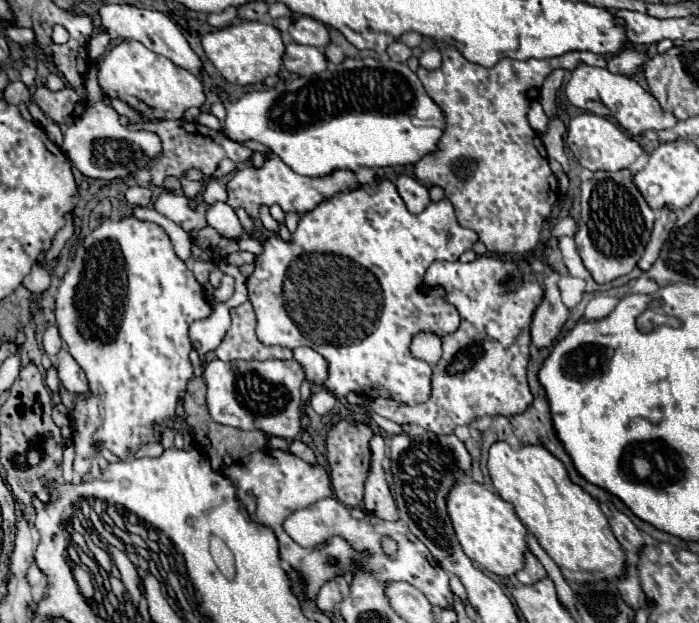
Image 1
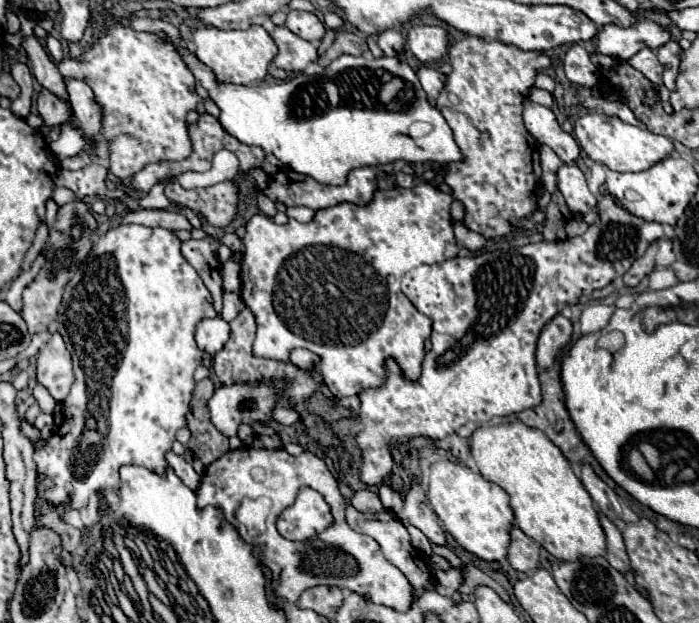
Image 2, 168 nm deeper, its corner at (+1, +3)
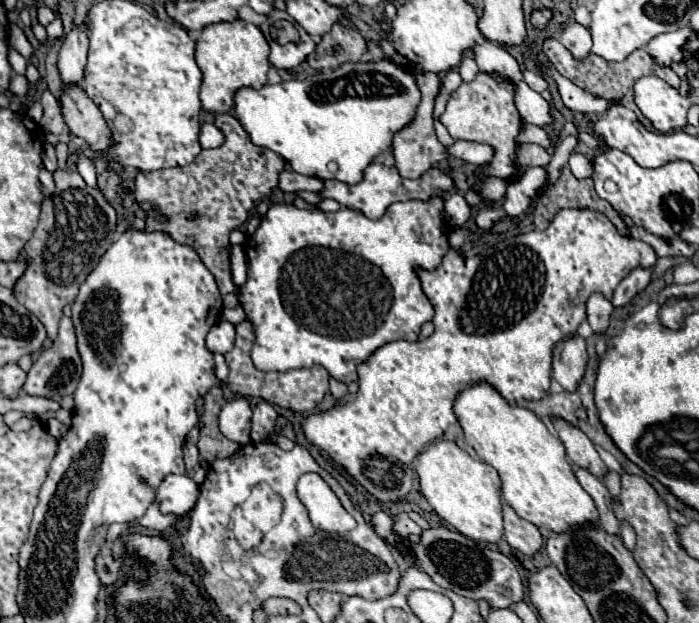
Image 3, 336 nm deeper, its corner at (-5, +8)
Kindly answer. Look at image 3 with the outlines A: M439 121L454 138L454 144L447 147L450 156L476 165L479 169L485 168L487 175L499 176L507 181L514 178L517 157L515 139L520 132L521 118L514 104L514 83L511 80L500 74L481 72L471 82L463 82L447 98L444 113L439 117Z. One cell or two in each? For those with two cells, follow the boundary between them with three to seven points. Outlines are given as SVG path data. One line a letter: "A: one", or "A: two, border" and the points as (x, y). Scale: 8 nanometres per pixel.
A: two, border (454, 141), (464, 139), (488, 143), (494, 152), (485, 168)

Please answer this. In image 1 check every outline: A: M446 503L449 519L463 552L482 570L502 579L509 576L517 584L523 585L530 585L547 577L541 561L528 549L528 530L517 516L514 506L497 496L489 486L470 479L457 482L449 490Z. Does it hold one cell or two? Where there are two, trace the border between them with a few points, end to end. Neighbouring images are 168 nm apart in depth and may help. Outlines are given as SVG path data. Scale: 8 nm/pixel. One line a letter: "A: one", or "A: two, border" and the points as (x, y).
A: two, border (528, 549), (523, 554), (522, 566), (513, 575), (513, 578)

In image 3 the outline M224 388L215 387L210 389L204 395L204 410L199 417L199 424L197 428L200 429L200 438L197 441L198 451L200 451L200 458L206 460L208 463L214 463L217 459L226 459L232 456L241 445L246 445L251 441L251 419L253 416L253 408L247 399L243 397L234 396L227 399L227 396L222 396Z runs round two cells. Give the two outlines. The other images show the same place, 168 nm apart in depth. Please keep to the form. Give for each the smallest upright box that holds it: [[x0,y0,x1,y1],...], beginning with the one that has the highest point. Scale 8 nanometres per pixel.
[[197,387,241,463],[219,396,253,445]]

